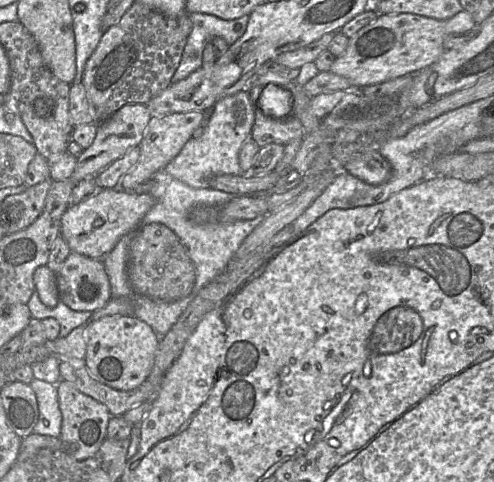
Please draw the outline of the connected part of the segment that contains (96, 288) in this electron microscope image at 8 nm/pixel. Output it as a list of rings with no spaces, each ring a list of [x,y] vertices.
[[[71,251],[55,273],[60,300],[76,311],[95,311],[112,298],[102,259]]]

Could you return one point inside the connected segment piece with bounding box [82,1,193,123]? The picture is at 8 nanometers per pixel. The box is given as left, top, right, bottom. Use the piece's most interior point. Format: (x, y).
(136, 59)

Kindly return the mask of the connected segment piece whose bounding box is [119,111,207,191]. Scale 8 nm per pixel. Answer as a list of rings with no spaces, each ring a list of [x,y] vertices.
[[[190,111],[152,117],[139,146],[139,159],[135,166],[122,177],[119,188],[132,191],[138,185],[151,180],[157,172],[165,169],[192,138],[193,132],[206,120],[206,114],[205,111]]]

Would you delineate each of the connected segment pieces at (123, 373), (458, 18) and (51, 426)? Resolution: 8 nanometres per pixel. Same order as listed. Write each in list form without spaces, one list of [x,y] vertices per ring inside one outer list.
[[[109,315],[87,323],[85,363],[98,381],[118,390],[133,390],[145,382],[154,365],[160,338],[145,321],[131,315]]]
[[[465,10],[446,20],[417,14],[378,15],[376,20],[349,38],[345,52],[336,57],[330,72],[349,80],[354,89],[379,84],[407,74],[415,74],[435,63],[444,53],[444,39],[449,34],[462,34],[476,27]]]
[[[33,378],[30,385],[36,393],[39,409],[39,419],[33,433],[60,437],[62,413],[57,384]]]

